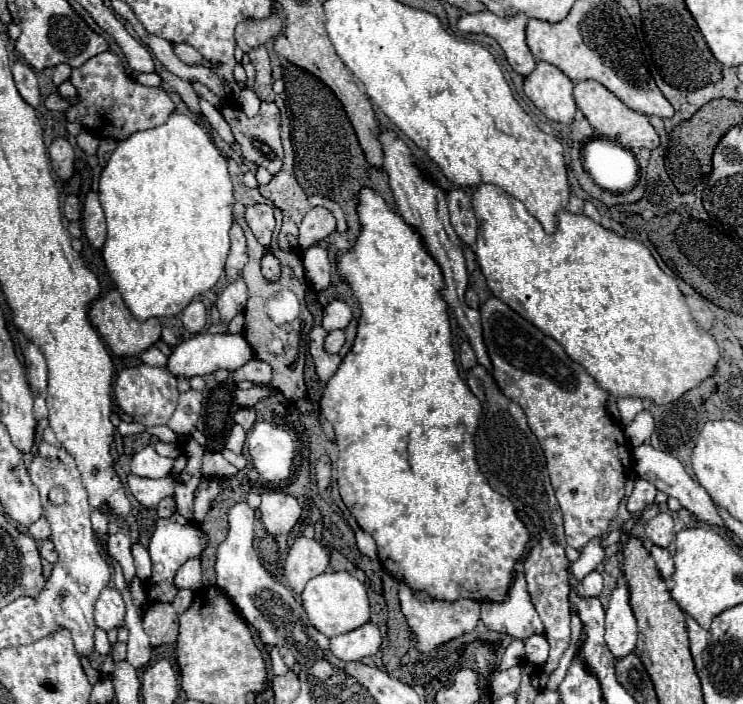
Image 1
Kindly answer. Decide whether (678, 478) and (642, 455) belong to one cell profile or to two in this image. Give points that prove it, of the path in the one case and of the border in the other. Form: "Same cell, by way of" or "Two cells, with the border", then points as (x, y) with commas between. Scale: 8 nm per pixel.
Same cell, by way of (659, 465)

